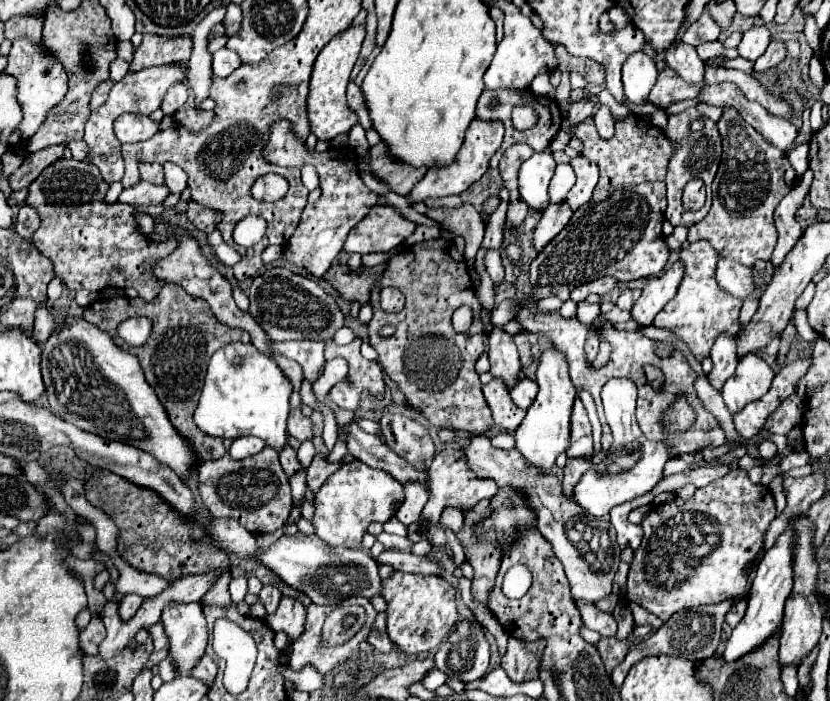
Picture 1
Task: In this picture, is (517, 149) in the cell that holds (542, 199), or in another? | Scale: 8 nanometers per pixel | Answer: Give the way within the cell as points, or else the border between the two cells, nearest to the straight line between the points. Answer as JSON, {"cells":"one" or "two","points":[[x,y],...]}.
{"cells":"two","points":[[521,199],[519,193],[518,180],[519,169],[520,166],[526,160],[528,160],[530,156],[533,156],[535,153]]}

